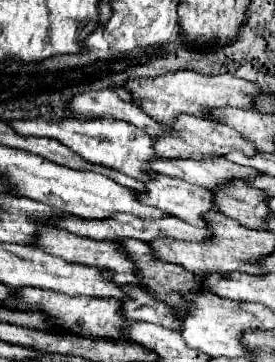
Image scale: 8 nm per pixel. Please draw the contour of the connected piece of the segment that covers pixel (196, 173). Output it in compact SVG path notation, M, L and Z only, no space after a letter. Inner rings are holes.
M207 156L201 160L195 158L153 158L149 160L149 166L155 172L169 174L175 178L181 178L185 182L215 188L229 178L243 178L243 176L257 176L257 170L251 170L247 166L239 166L235 162L229 162L221 156Z

